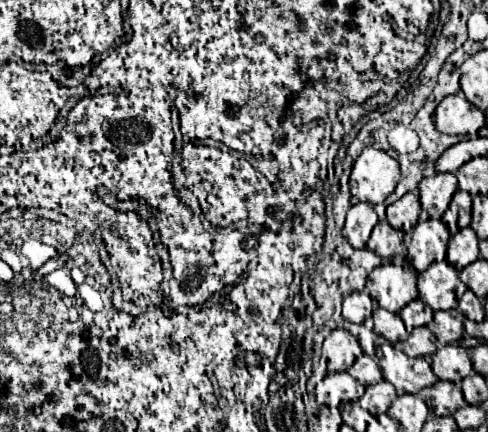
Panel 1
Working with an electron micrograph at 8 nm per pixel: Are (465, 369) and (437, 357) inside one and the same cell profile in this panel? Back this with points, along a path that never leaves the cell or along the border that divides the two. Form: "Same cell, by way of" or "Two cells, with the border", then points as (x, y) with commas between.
Same cell, by way of (451, 362)

